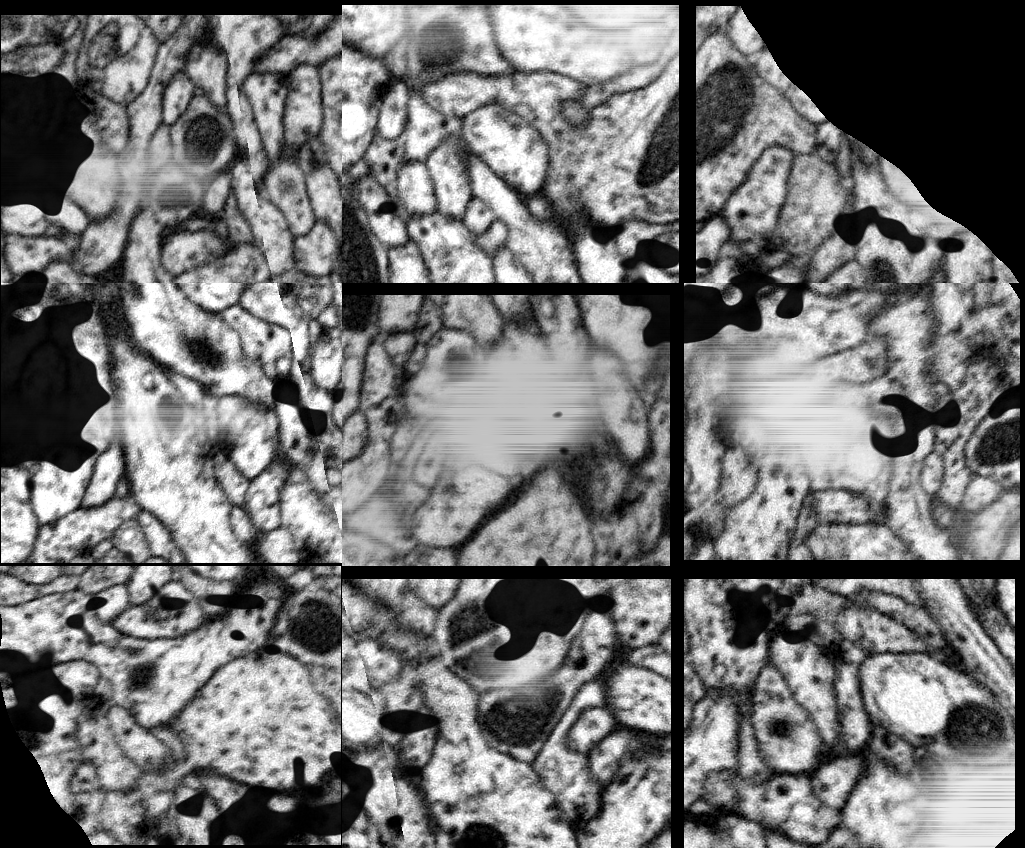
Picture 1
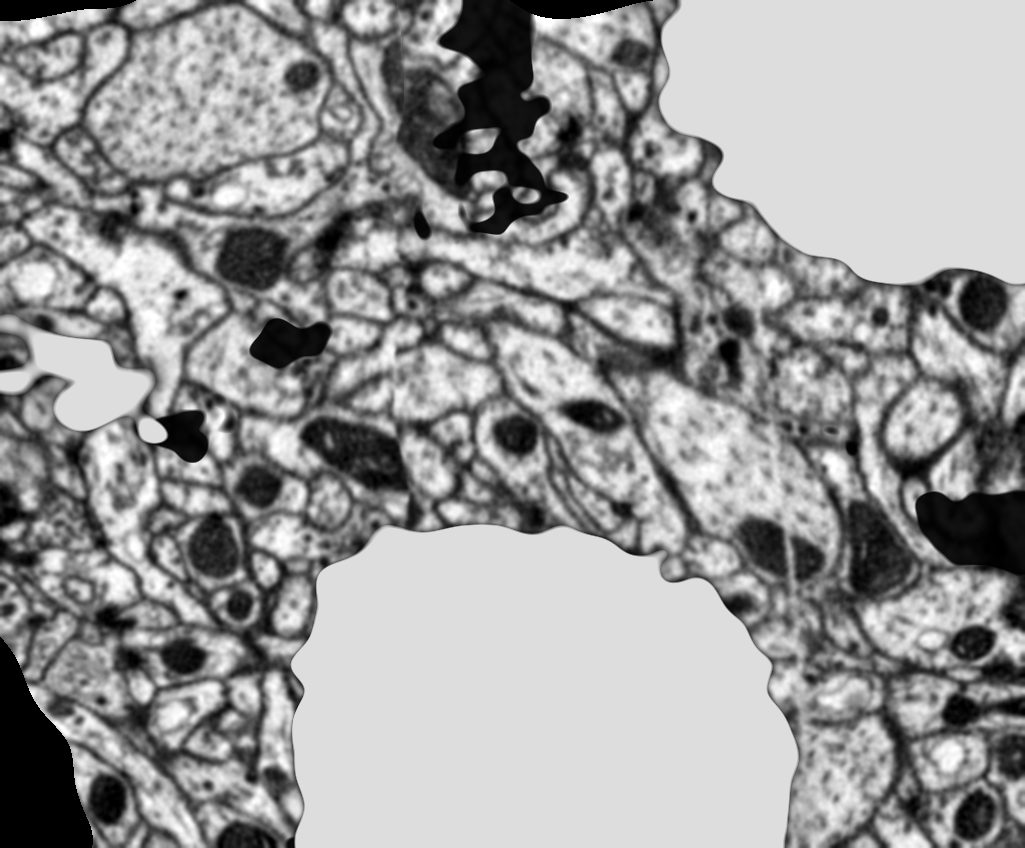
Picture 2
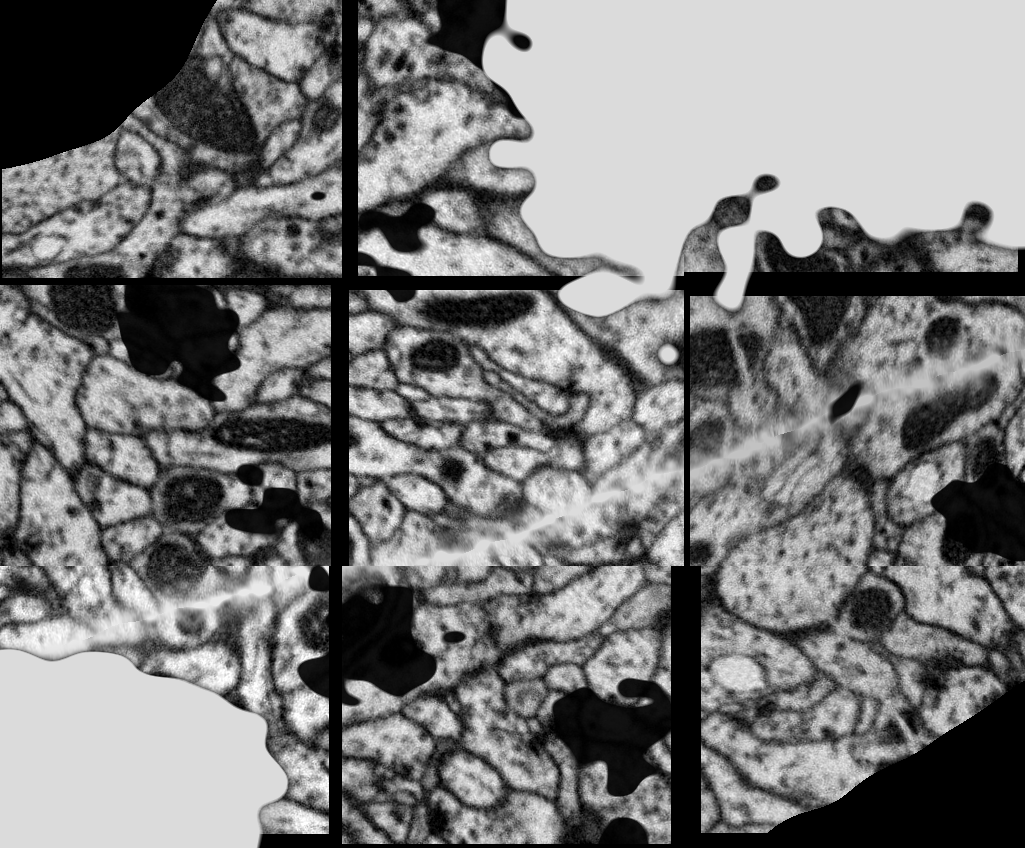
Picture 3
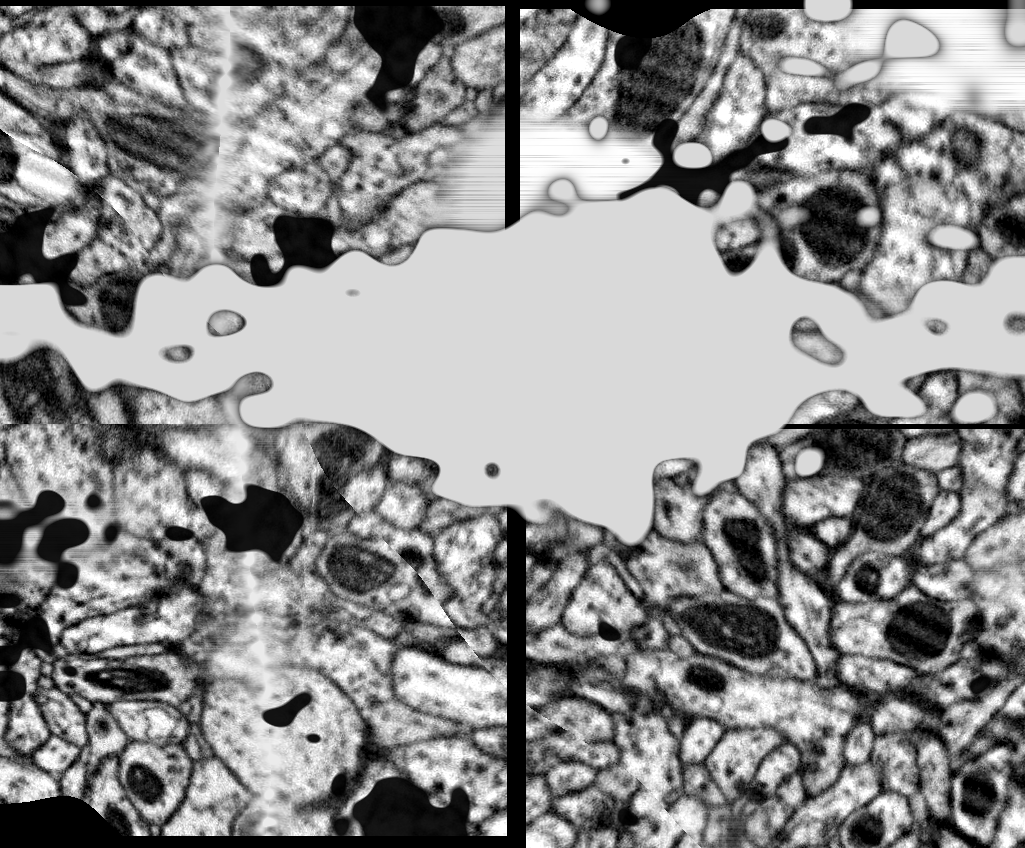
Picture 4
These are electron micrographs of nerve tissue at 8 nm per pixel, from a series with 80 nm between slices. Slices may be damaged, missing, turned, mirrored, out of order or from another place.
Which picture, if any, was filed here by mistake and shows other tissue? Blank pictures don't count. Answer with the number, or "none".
none

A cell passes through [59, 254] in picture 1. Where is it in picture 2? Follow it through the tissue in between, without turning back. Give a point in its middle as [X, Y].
[205, 742]

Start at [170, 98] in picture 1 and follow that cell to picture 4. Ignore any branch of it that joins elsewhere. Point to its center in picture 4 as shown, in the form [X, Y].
[946, 508]

